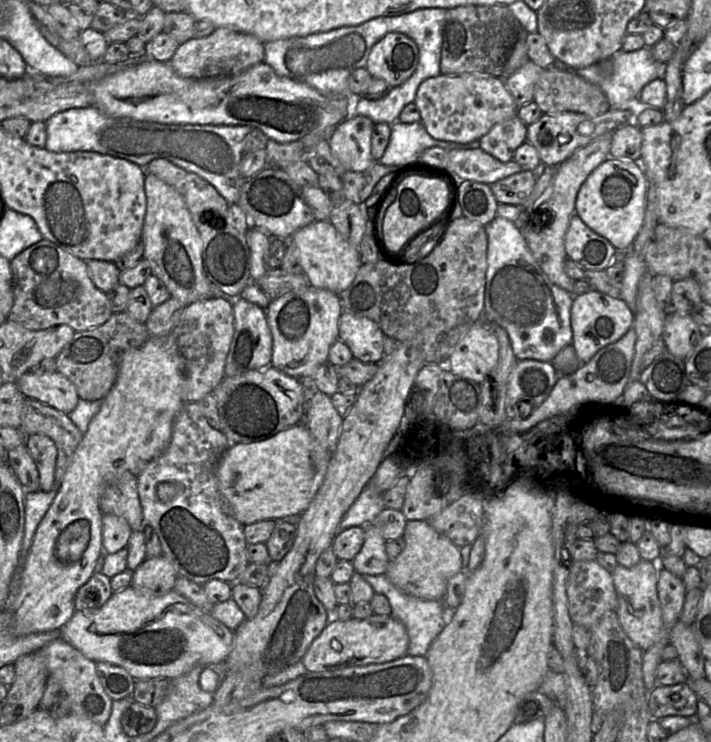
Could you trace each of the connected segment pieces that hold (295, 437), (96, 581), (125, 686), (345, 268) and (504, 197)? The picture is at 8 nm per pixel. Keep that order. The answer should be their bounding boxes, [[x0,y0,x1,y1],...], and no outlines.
[[218,423,332,526],[74,572,112,611],[96,661,136,700],[288,221,362,293],[491,170,538,207]]

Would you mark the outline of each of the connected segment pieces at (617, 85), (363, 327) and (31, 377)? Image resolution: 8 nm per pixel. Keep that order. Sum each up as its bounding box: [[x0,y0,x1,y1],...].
[[552,46,662,116],[338,313,384,364],[15,371,79,414]]

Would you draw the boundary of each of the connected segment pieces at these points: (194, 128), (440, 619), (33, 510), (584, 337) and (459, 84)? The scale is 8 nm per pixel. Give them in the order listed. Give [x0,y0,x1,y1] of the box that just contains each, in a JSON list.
[[44,106,253,204],[362,575,448,657],[16,489,57,576],[570,290,633,364],[414,74,519,144]]

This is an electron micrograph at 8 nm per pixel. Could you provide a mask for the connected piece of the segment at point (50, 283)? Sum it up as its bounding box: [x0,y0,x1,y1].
[8,239,113,332]

